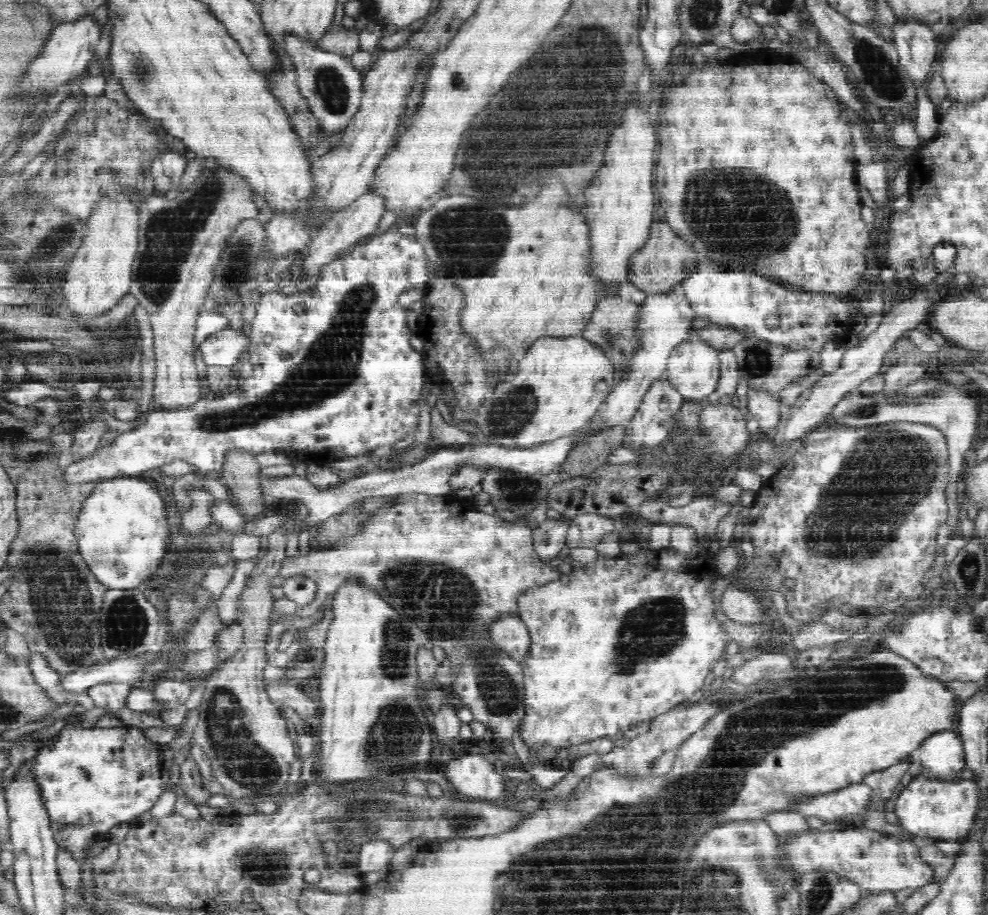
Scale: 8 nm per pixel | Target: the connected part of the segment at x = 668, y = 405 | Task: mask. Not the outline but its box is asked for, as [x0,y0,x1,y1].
[622,381,686,450]

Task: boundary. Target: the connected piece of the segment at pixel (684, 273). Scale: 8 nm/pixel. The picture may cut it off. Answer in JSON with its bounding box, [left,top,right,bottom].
[630,219,701,294]

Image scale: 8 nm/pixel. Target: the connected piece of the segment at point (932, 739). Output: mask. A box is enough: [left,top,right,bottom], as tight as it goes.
[916,729,966,783]

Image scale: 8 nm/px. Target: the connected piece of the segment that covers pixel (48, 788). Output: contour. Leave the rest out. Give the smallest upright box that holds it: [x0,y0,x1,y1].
[34,725,166,859]

